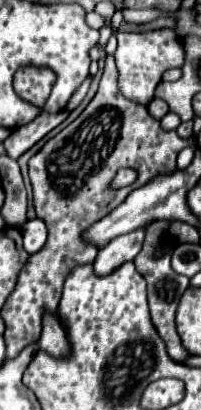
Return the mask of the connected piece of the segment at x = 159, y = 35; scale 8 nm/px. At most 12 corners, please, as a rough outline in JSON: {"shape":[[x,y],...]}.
{"shape":[[173,29],[119,33],[119,89],[147,105],[185,61]]}

